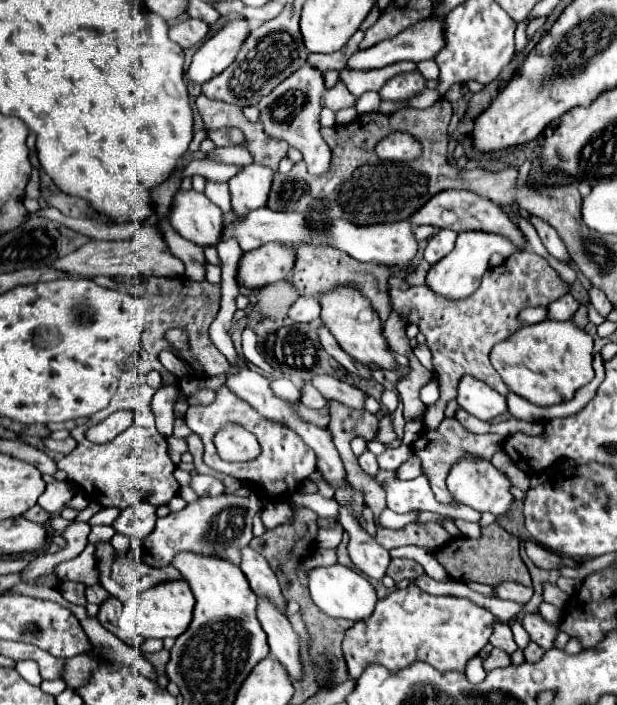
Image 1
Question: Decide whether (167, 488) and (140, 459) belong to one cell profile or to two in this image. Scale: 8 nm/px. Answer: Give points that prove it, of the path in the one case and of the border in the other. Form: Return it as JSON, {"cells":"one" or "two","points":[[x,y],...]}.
{"cells":"one","points":[[165,482]]}

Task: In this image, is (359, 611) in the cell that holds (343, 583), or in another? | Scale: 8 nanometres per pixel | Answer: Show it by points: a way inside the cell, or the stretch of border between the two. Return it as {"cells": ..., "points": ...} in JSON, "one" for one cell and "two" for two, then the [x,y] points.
{"cells":"one","points":[[346,597]]}

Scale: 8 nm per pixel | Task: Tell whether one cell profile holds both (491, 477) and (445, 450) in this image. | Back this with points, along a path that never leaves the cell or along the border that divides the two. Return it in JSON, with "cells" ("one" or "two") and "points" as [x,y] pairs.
{"cells":"two","points":[[460,505],[460,502],[453,498],[446,485],[446,479],[451,466],[466,453],[491,459]]}

